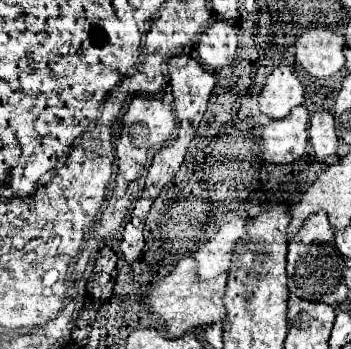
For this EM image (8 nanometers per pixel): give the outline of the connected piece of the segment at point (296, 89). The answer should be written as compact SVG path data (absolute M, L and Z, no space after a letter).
M276 67L262 87L258 103L270 119L284 119L292 107L304 103L304 85L290 67Z

